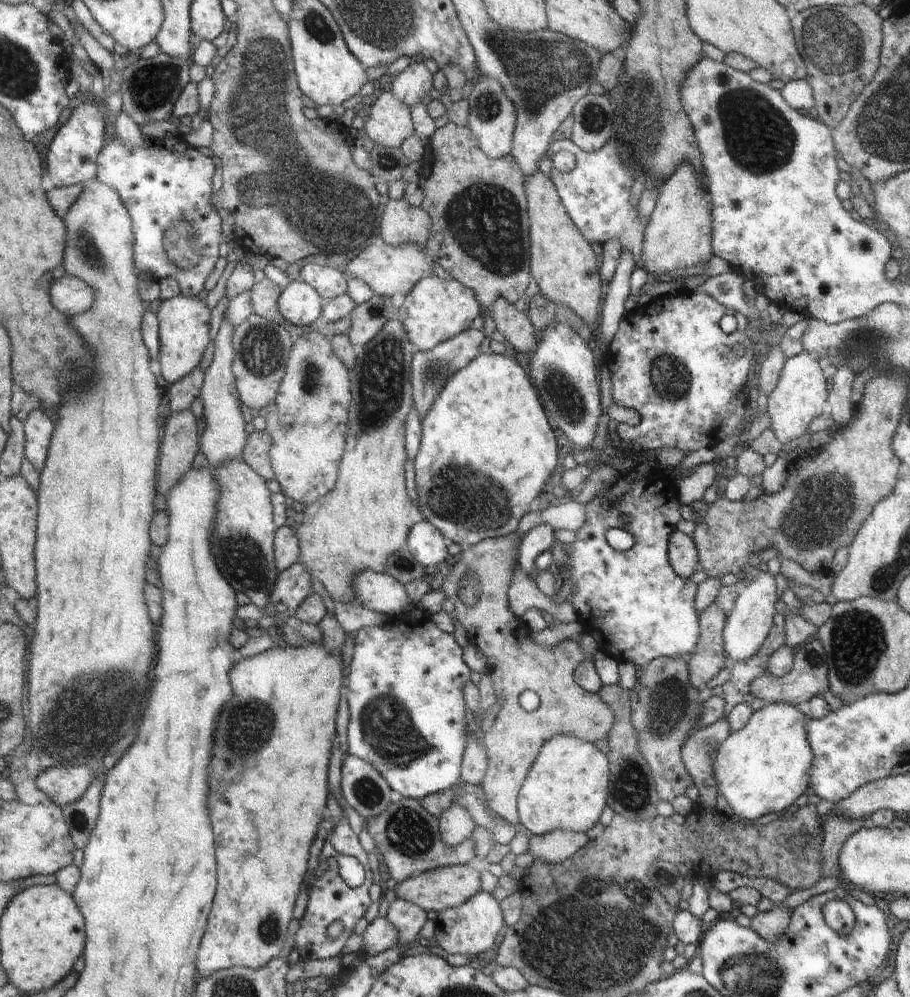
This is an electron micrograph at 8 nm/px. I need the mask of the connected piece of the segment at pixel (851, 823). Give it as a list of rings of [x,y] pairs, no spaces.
[[[829,813],[821,821],[826,838],[823,844],[823,878],[827,878],[833,876],[838,869],[839,854],[845,842],[869,825],[869,816],[852,818]]]

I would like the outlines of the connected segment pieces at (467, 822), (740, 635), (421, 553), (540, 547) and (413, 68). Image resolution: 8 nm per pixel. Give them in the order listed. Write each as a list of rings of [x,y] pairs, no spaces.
[[[456,803],[444,810],[439,817],[443,841],[451,847],[470,838],[477,827],[471,814],[462,805]]]
[[[762,572],[755,581],[748,580],[740,585],[734,609],[727,616],[724,629],[724,650],[727,651],[730,663],[750,661],[758,654],[771,632],[770,628],[774,626],[775,606],[778,599],[775,577],[769,572]]]
[[[424,520],[415,523],[407,538],[407,549],[424,566],[436,566],[446,560],[446,544],[438,528]]]
[[[546,523],[535,526],[522,538],[517,548],[517,562],[529,575],[534,575],[534,560],[555,542],[553,528]]]
[[[409,64],[395,76],[391,93],[409,107],[420,103],[433,88],[433,74],[422,64]]]

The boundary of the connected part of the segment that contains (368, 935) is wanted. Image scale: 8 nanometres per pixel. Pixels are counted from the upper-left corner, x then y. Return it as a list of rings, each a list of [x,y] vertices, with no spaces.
[[[376,917],[362,935],[364,956],[374,956],[399,944],[397,930],[385,918]]]

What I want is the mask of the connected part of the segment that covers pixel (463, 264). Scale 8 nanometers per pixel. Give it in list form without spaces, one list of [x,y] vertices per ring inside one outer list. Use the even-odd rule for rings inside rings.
[[[448,123],[435,130],[432,147],[426,151],[426,156],[420,163],[417,184],[425,194],[420,207],[431,215],[431,221],[434,223],[425,246],[426,254],[432,262],[440,264],[452,279],[458,279],[473,290],[485,308],[482,315],[482,330],[486,337],[490,337],[497,329],[493,314],[490,312],[495,302],[502,298],[514,305],[516,300],[524,298],[524,290],[530,284],[530,280],[533,280],[528,270],[530,240],[524,196],[525,174],[511,154],[497,159],[489,157],[479,146],[478,139],[468,126],[456,126],[454,123]]]

